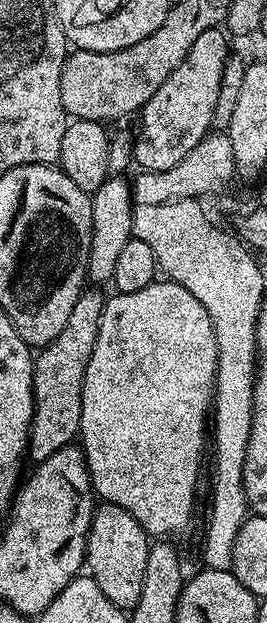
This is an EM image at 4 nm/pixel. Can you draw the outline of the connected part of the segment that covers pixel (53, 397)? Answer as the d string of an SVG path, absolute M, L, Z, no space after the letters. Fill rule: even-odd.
M87 288L79 295L77 304L65 328L48 346L34 355L33 392L35 411L31 421L29 458L38 464L53 456L61 448L72 445L79 438L81 424L81 392L85 380L85 368L89 368L89 356L93 356L93 344L97 344L97 328L101 320L105 294L102 289Z

